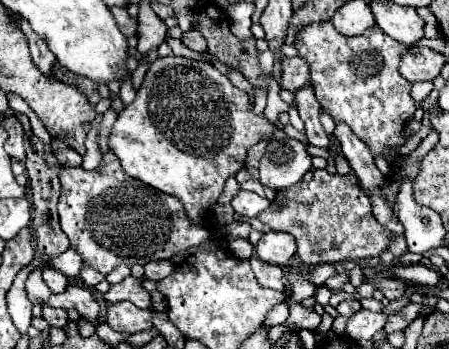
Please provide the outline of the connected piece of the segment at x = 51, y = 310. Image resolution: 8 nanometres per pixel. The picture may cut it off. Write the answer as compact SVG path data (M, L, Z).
M46 305L42 311L44 311L42 317L48 321L50 327L60 327L62 329L66 325L66 321L68 321L68 315L66 315L64 309L56 309L56 307Z

